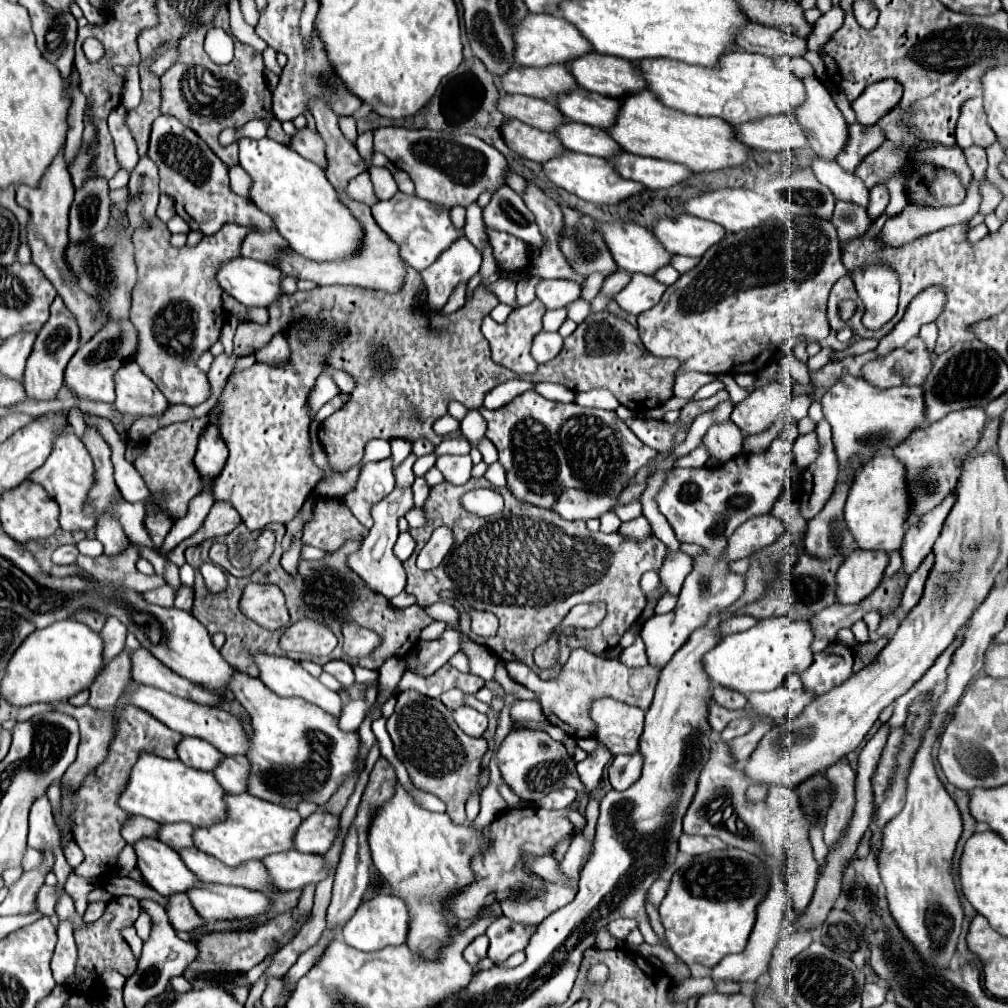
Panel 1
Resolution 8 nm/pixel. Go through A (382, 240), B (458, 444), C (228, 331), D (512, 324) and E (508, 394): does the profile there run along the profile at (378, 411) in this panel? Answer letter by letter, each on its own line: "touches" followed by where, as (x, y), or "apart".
A: touches (369, 288)
B: touches (450, 437)
C: touches (233, 338)
D: touches (490, 350)
E: touches (497, 385)

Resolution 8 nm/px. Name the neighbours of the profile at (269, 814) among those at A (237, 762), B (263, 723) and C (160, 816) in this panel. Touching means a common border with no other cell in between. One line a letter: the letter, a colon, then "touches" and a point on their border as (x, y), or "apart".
A: touches (236, 793)
B: touches (271, 801)
C: touches (218, 821)

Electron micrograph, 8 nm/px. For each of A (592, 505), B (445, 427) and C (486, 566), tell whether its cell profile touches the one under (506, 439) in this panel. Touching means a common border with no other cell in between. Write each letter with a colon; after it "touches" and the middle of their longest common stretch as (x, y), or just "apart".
A: touches (584, 490)
B: apart
C: touches (526, 501)

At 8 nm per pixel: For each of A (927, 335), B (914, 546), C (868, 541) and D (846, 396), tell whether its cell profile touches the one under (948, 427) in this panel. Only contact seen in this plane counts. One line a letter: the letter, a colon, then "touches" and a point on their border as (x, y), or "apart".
A: apart
B: touches (933, 508)
C: touches (907, 486)
D: touches (906, 438)

